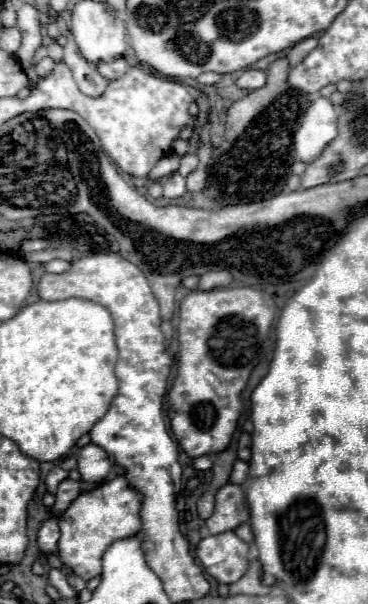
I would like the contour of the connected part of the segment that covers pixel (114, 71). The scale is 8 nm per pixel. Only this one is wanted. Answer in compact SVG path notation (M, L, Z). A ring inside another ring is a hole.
M117 57L117 59L109 61L109 63L99 63L99 65L97 65L99 73L101 73L105 79L119 79L121 75L125 75L127 67L129 67L129 65L127 65L127 61L125 61L123 57Z

